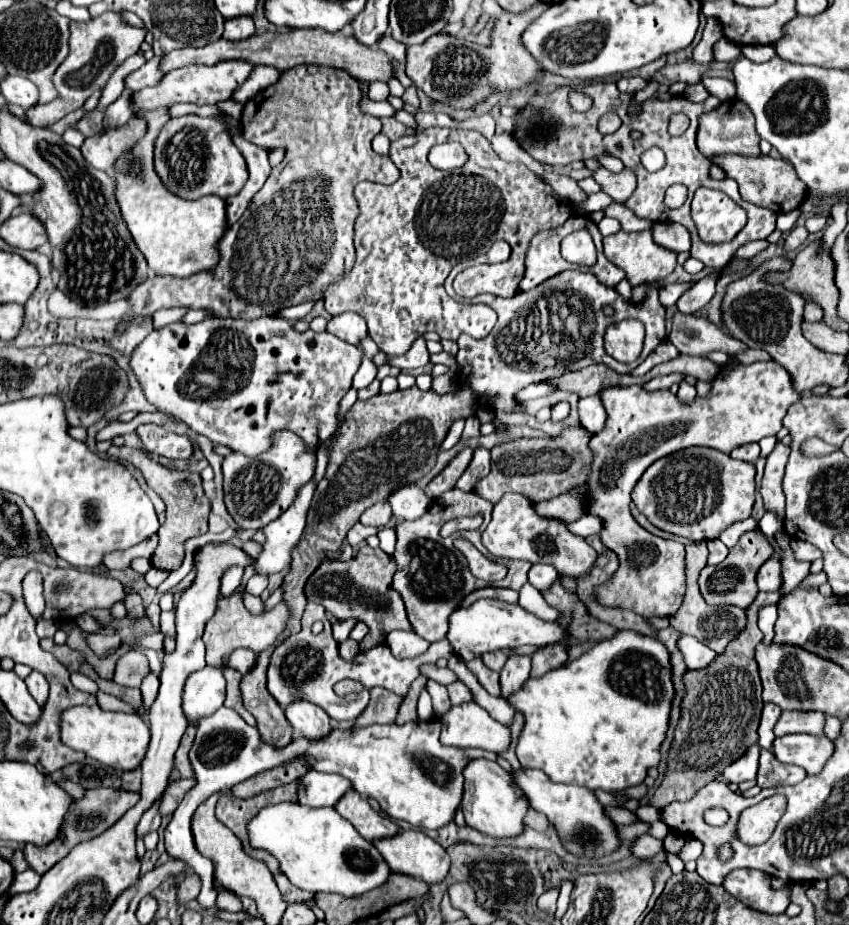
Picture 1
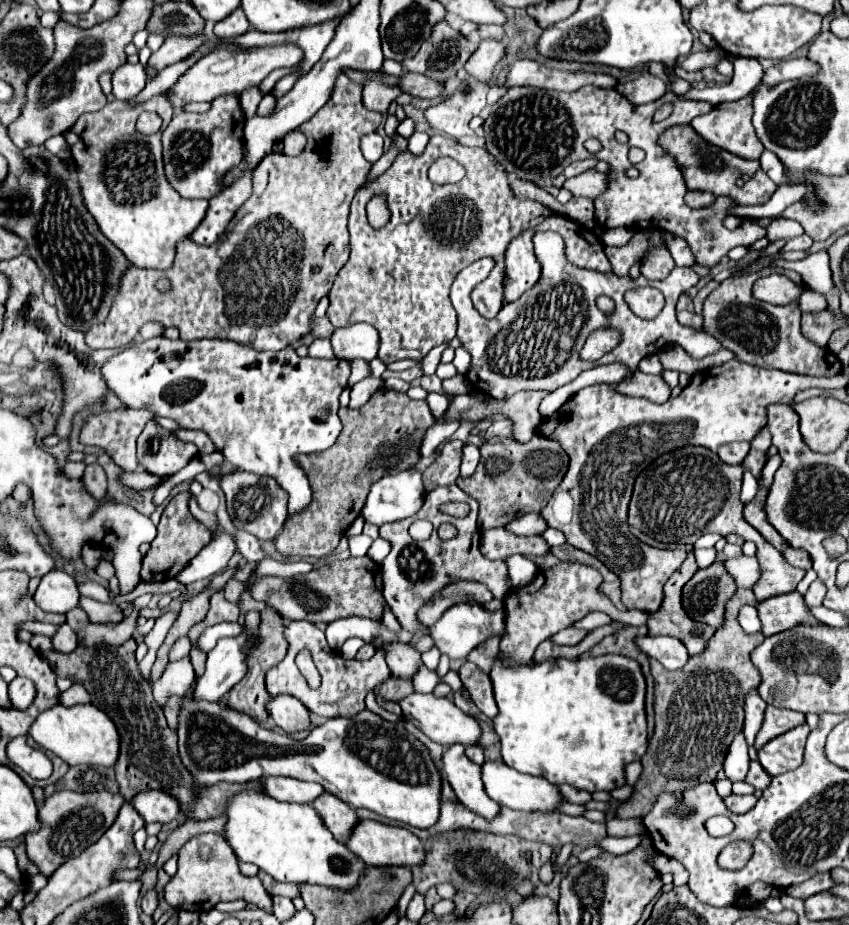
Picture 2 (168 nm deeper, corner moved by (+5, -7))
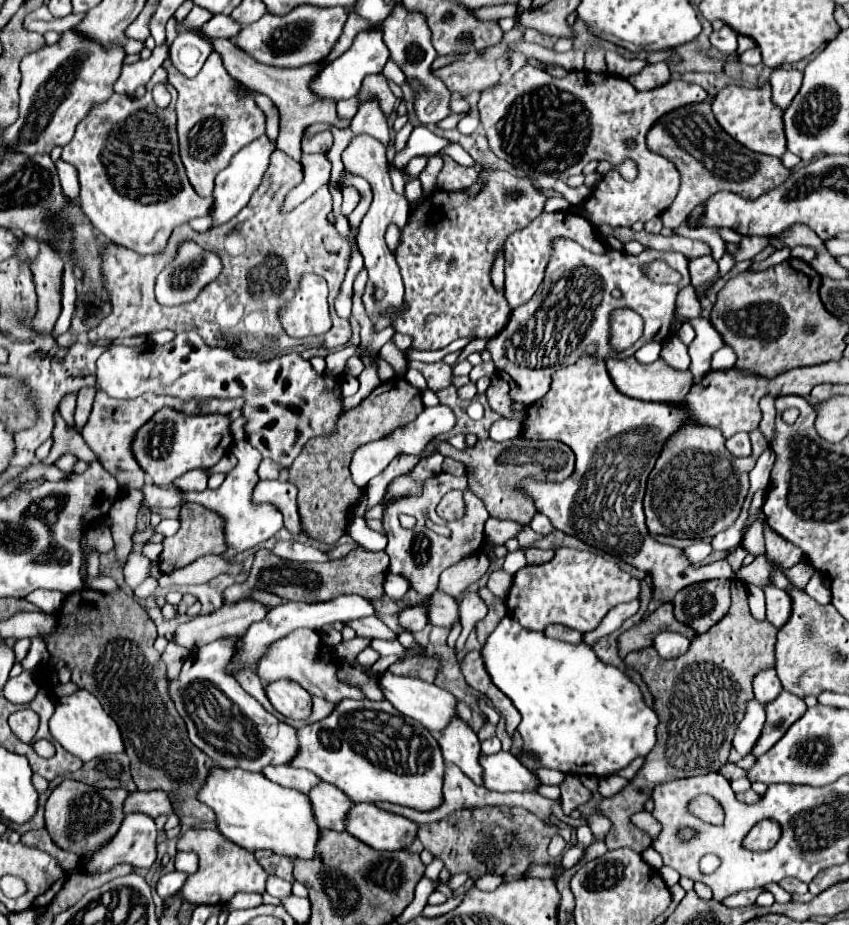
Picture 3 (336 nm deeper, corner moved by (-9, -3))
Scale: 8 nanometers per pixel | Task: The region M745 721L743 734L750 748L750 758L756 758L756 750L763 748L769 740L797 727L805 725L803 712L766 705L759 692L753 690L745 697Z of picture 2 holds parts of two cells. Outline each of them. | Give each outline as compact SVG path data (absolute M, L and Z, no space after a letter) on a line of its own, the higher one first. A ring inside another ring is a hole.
M757 690L751 691L748 697L745 697L743 734L747 740L748 748L750 748L750 758L752 758L752 760L756 758L757 748L755 747L755 741L757 732L760 731L761 723L764 722L766 708L767 705L764 703L764 700L760 698Z
M767 705L764 722L757 732L755 747L763 748L769 740L774 740L777 736L796 728L797 725L805 725L805 723L806 716L803 712Z

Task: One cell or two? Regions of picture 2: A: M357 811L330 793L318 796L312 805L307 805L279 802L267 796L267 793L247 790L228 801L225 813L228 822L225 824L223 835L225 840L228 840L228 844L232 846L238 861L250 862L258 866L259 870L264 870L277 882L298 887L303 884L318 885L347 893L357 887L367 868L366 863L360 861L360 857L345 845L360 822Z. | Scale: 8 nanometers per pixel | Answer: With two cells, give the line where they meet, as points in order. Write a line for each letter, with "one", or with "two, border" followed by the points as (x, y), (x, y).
A: two, border (310, 805), (332, 835), (344, 844)

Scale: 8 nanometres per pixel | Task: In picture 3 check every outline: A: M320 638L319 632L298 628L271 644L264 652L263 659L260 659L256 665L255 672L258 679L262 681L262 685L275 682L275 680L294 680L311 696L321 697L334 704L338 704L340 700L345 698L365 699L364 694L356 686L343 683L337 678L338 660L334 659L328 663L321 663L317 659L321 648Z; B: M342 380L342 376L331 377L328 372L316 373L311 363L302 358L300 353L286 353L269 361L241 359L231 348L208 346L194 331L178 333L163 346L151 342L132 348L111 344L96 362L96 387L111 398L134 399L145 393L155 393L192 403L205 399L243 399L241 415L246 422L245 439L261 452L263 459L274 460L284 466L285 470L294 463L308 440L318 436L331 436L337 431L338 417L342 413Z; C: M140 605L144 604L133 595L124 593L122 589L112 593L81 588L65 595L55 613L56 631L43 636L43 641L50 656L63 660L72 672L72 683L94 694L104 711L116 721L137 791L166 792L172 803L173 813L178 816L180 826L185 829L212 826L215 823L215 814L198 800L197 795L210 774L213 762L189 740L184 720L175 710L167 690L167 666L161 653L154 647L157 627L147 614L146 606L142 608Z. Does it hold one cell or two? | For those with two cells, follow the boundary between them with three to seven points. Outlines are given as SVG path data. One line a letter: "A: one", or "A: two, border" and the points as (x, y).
A: one
B: one
C: one

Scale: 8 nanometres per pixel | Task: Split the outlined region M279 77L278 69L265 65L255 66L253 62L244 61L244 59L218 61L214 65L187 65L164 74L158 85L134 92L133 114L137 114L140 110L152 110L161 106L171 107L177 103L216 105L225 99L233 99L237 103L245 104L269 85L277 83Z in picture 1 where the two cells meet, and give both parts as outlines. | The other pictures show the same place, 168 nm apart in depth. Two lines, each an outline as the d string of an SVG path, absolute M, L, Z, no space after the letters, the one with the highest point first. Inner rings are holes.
M244 59L218 61L214 65L191 64L172 69L164 74L158 85L134 92L133 114L140 110L152 110L161 106L171 107L177 103L194 103L196 105L216 105L231 98L234 89L248 80L255 64Z
M256 65L248 80L242 83L238 89L234 89L230 99L235 100L237 103L245 104L269 85L277 83L279 77L280 72L278 69L265 65Z

